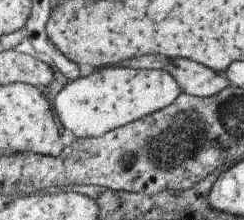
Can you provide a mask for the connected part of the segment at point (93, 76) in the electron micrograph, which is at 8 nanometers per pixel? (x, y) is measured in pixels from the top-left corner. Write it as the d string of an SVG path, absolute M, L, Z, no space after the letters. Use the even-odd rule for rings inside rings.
M124 64L97 68L90 74L69 81L54 97L54 111L65 132L74 138L93 138L111 129L139 120L170 105L181 89L164 68L132 69Z

